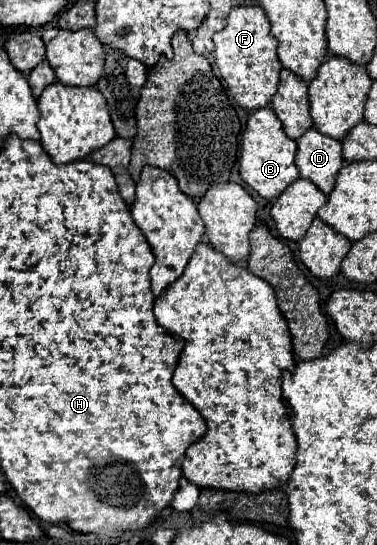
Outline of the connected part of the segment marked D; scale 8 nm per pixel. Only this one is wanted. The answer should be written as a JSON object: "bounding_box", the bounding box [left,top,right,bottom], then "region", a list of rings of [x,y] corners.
{"bounding_box":[295,127,343,195],"region":[[[311,127],[297,139],[295,163],[301,177],[313,181],[327,195],[335,185],[337,171],[343,167],[341,143]]]}

